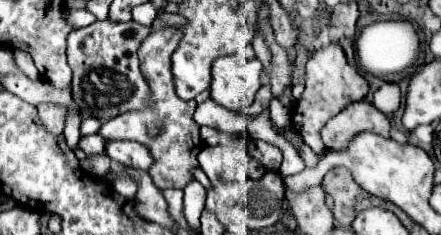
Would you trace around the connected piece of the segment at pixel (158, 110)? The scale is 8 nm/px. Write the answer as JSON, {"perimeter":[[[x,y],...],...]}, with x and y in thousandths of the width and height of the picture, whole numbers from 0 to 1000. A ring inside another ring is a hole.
{"perimeter":[[[385,111],[367,128],[345,128],[340,153],[322,179],[313,238],[317,238],[317,298],[345,383],[345,451],[327,477],[286,477],[245,519],[236,519],[222,570],[240,596],[304,596],[327,613],[349,698],[340,715],[340,749],[349,757],[363,809],[372,800],[417,800],[435,766],[435,715],[449,706],[449,647],[463,630],[449,528],[435,511],[444,468],[440,426],[408,426],[395,391],[390,306],[385,306],[385,238],[404,187],[404,153],[390,136]]]}

